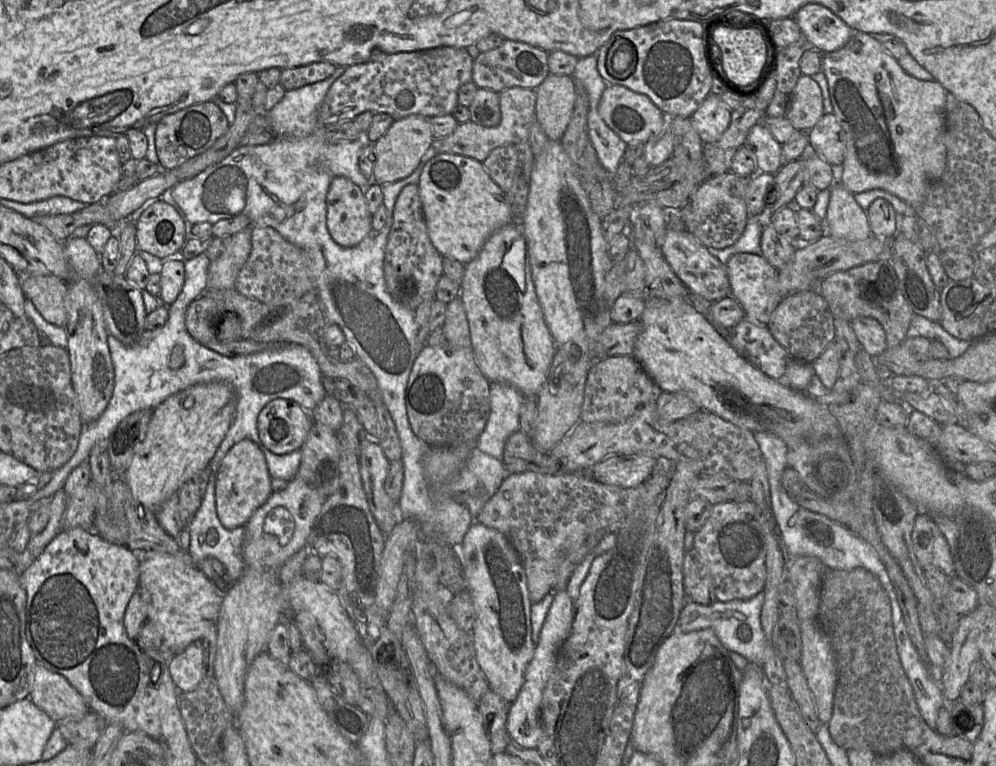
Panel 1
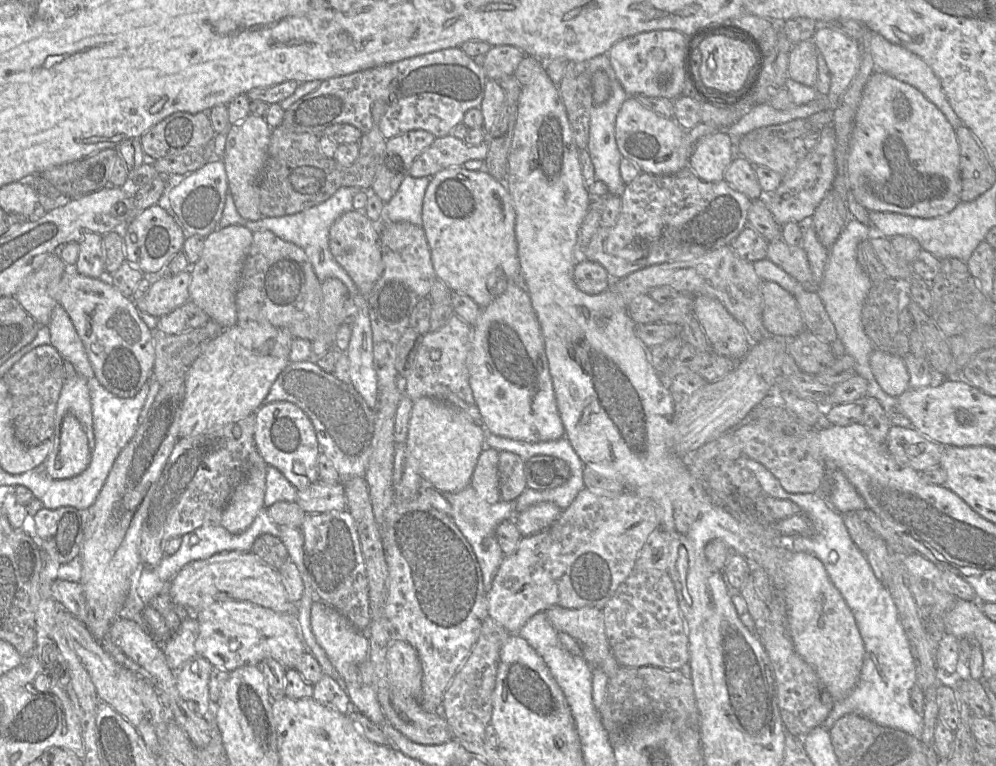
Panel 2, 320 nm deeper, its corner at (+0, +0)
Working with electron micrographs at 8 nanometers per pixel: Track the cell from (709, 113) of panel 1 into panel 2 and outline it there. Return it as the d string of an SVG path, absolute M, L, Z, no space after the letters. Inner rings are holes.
M718 130L699 141L689 160L689 167L705 182L724 180L725 171L735 158L735 140L725 130Z

